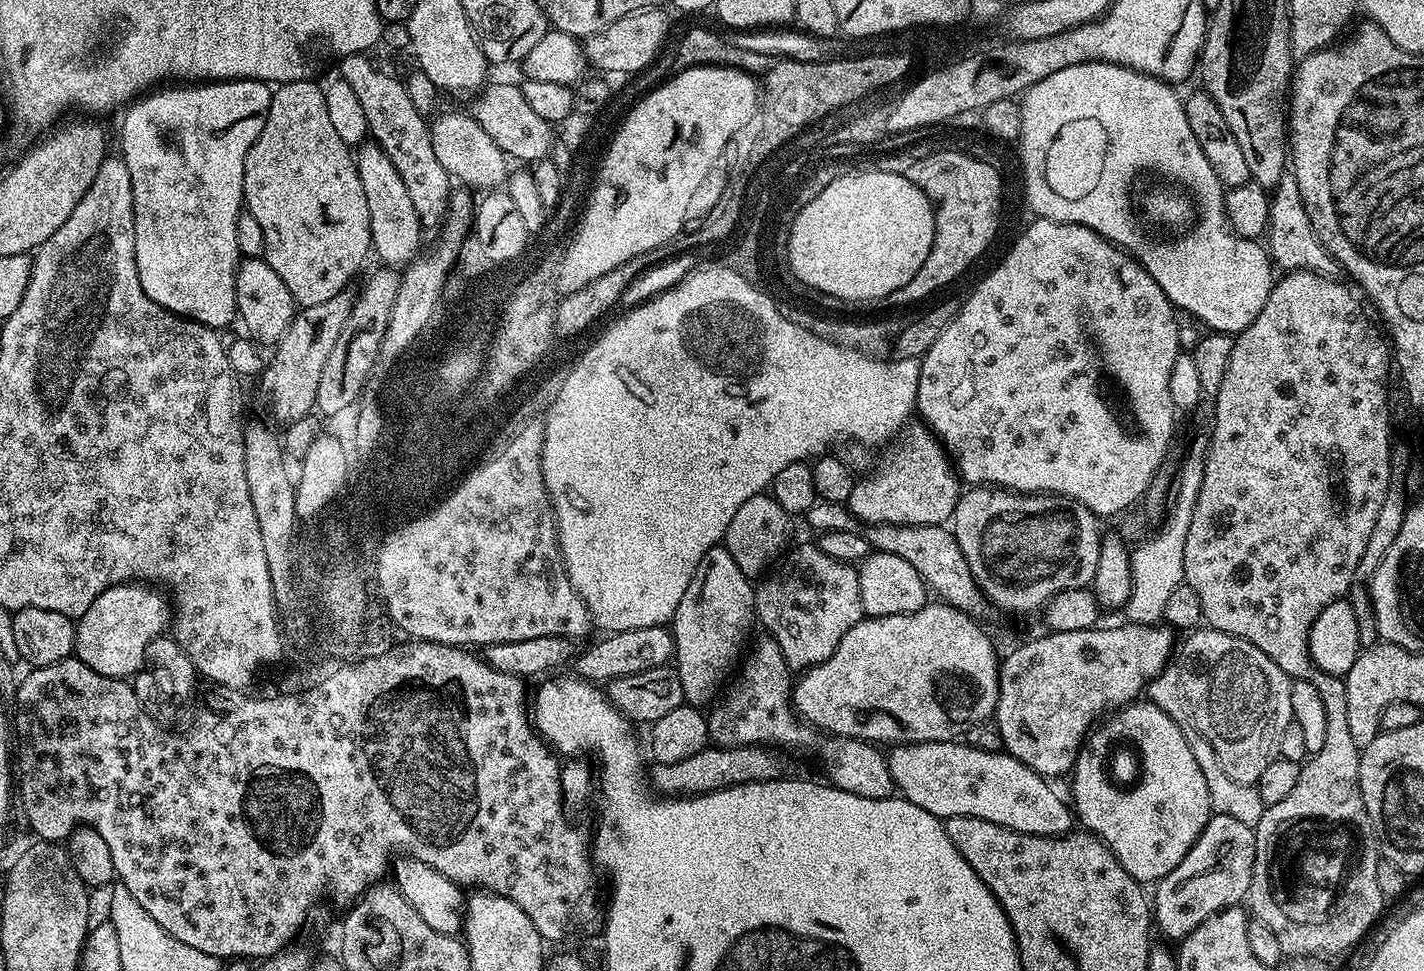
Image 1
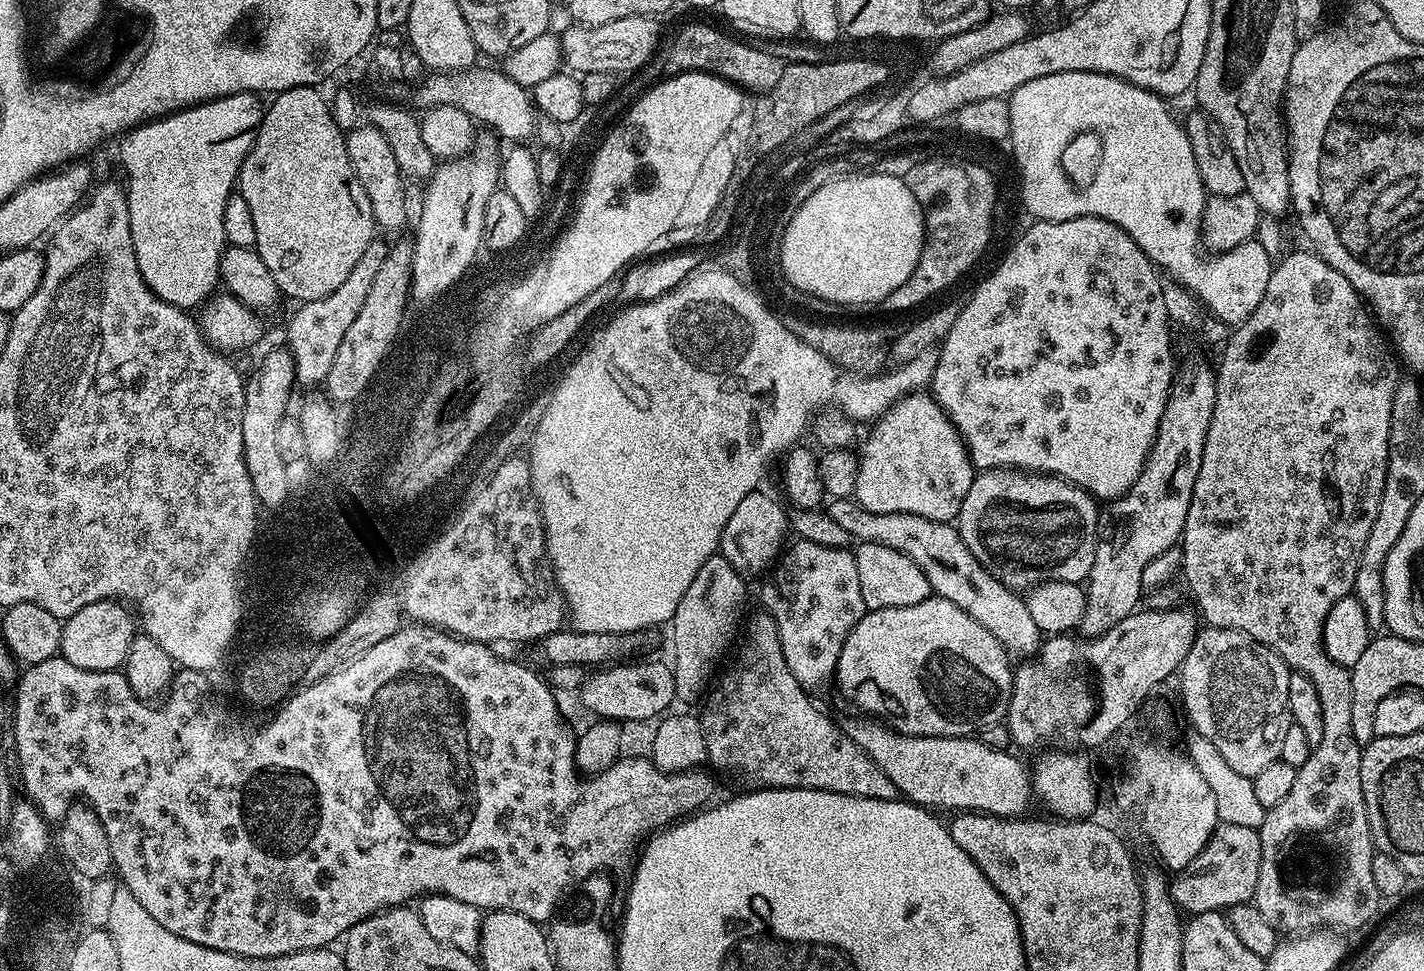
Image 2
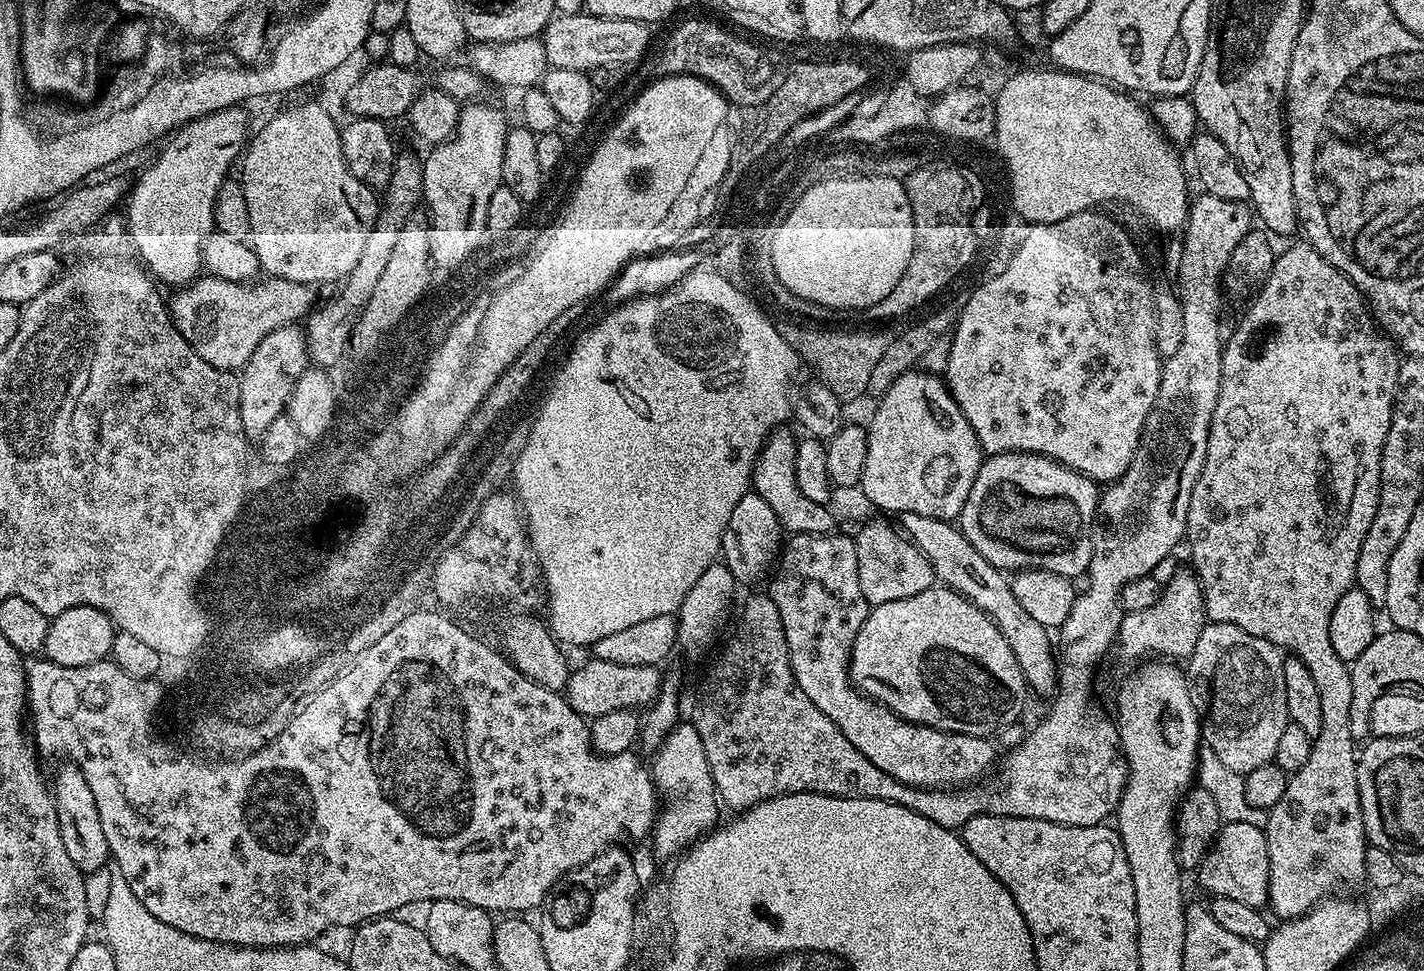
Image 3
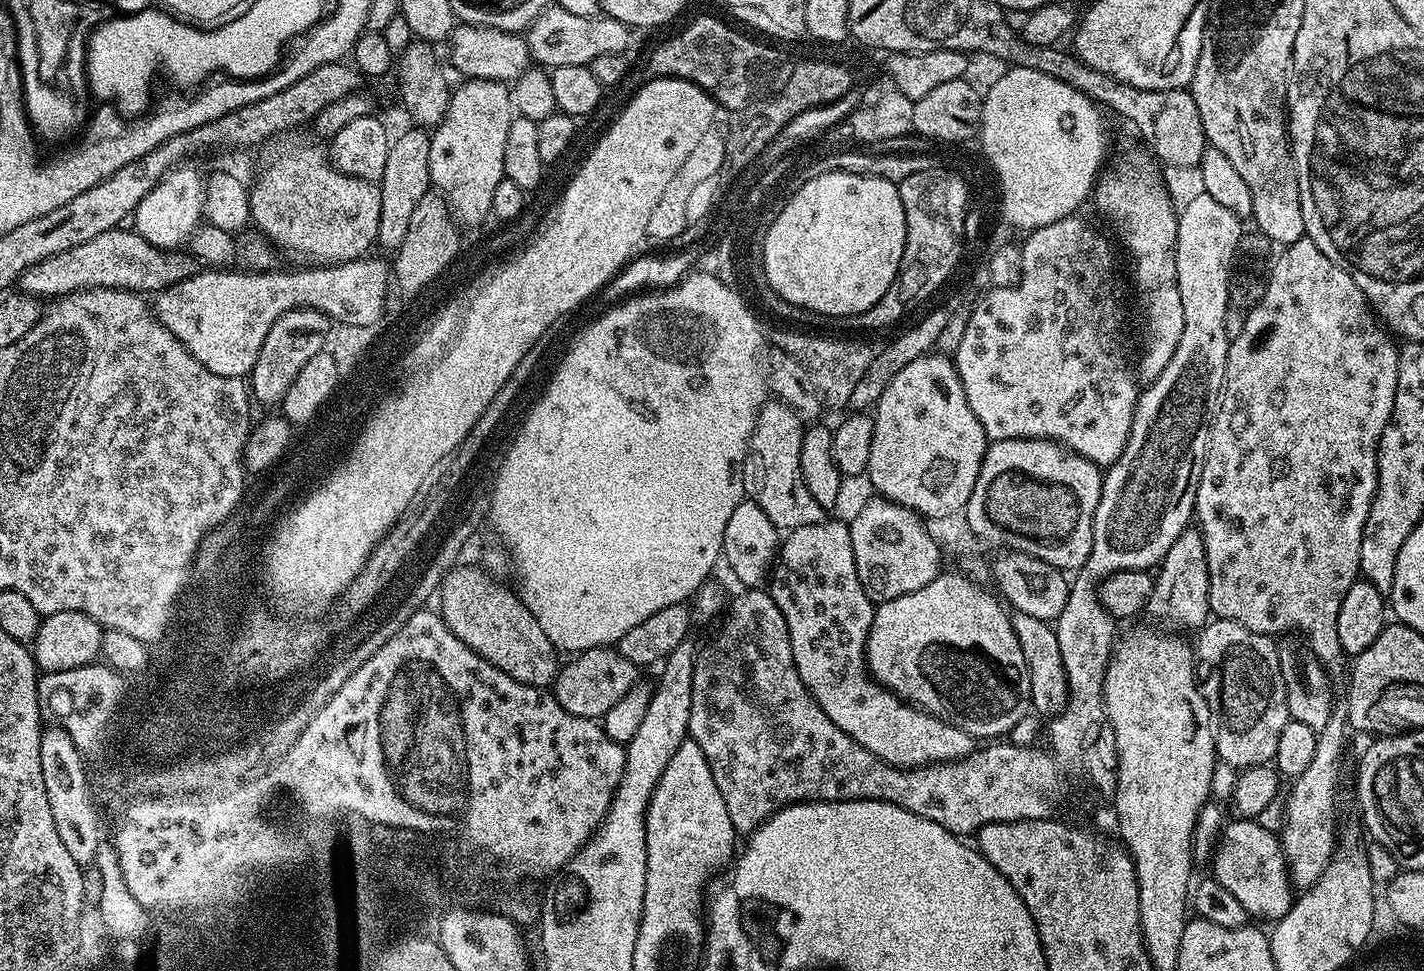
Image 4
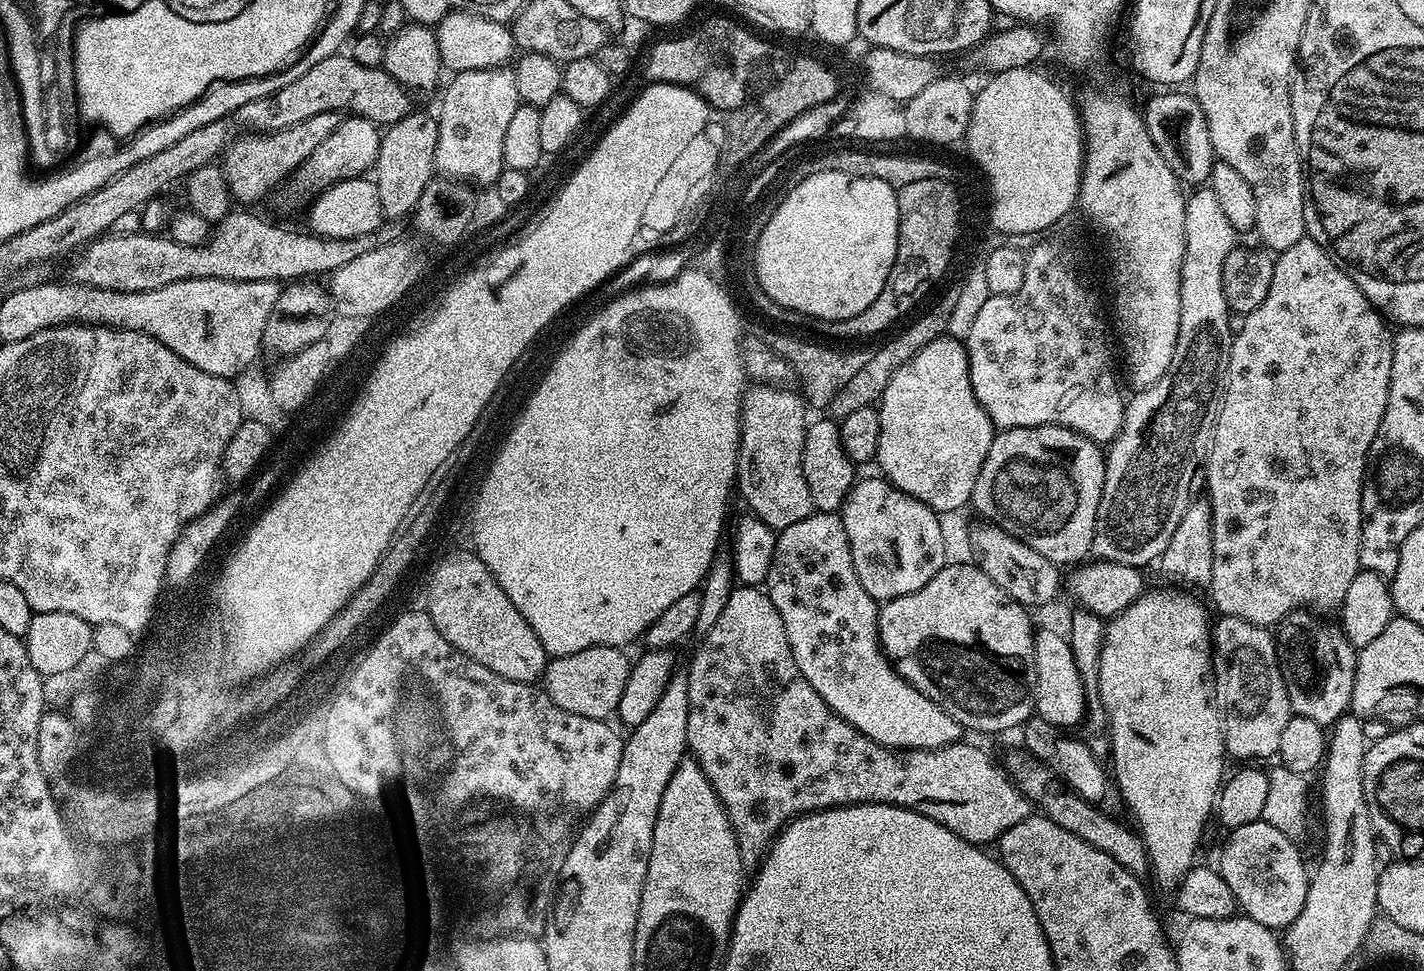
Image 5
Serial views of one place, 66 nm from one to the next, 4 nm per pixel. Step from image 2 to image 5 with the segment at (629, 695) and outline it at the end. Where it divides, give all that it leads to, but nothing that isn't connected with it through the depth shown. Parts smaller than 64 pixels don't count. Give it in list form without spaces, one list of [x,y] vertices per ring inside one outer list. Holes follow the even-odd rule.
[[[594,646],[586,650],[572,652],[568,656],[552,656],[544,668],[542,687],[546,695],[552,699],[554,706],[562,706],[570,714],[578,714],[582,718],[608,720],[619,709],[620,699],[626,690],[626,678],[630,667],[627,651],[610,646]]]

